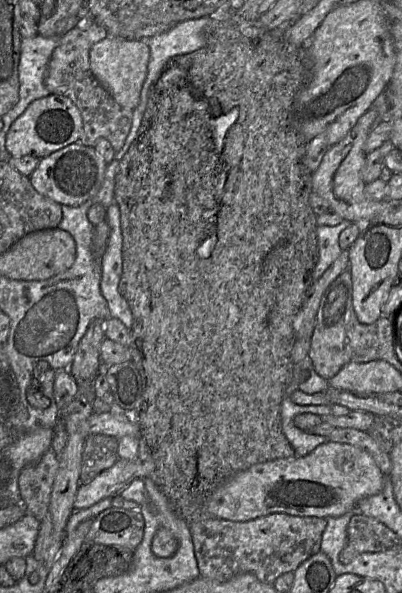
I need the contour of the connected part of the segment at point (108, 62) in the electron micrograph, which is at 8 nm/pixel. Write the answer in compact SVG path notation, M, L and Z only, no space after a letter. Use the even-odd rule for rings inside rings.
M106 37L90 49L90 67L99 83L122 107L133 110L140 101L150 60L150 48L141 40Z

